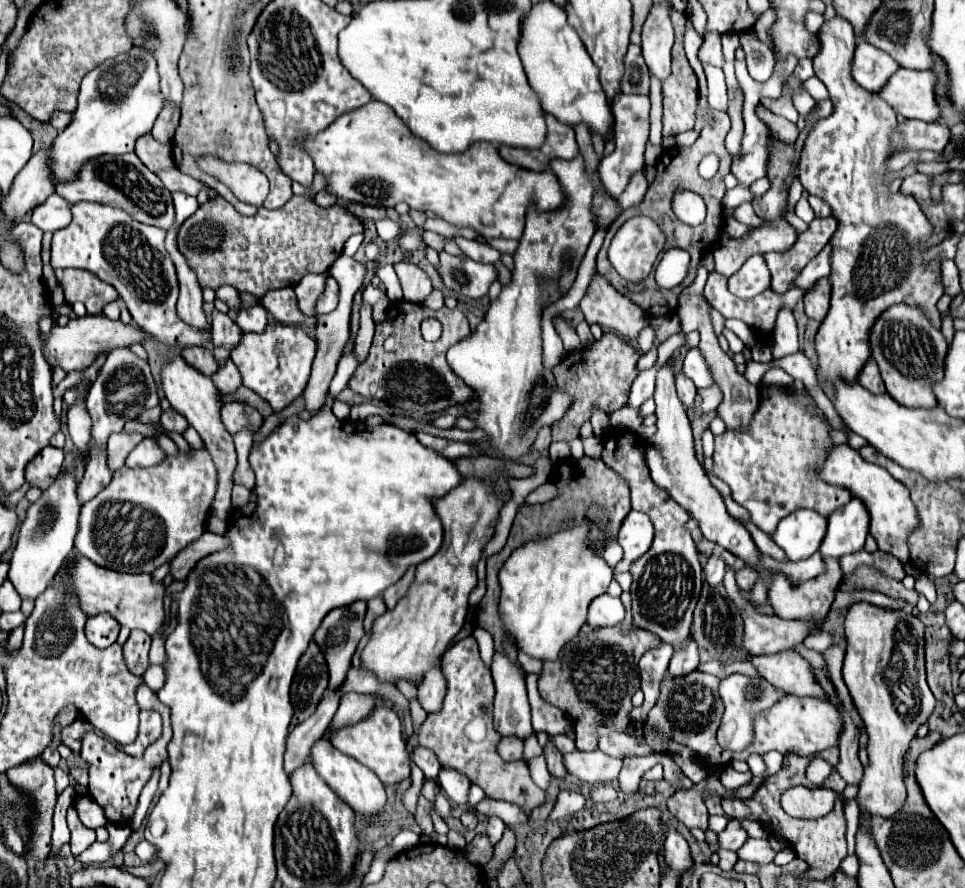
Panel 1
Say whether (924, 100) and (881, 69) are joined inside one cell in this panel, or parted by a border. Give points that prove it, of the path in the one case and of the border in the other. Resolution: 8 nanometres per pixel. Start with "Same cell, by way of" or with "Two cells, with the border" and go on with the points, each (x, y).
Two cells, with the border (877, 93), (882, 90), (882, 87), (885, 86), (885, 84), (888, 82), (888, 79), (893, 75), (893, 72), (896, 72), (901, 66)

